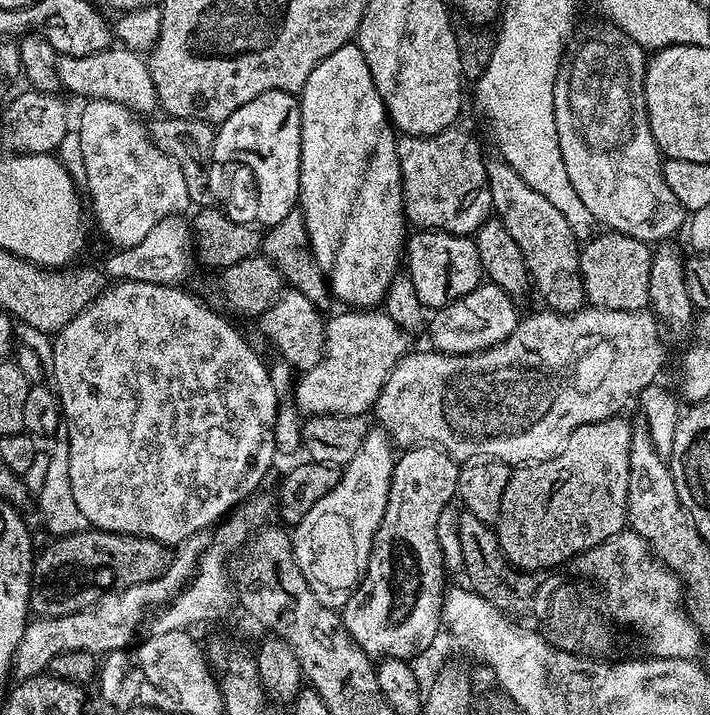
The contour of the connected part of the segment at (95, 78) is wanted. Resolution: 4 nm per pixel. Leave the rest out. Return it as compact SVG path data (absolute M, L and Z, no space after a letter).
M113 46L82 58L60 56L56 61L57 74L60 75L61 89L73 92L76 96L84 96L88 100L109 100L131 108L137 114L157 111L156 87L154 78L150 78L150 70L142 59L141 53L132 52L123 46Z

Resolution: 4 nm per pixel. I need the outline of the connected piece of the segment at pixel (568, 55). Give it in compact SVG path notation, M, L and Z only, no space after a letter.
M604 22L601 25L589 36L582 37L573 48L571 45L560 61L554 86L554 122L558 126L562 162L566 162L566 174L570 174L574 190L578 190L578 198L582 198L586 210L594 214L597 225L640 239L649 246L668 242L679 228L681 231L685 227L686 209L674 198L670 186L666 186L662 153L648 125L644 97L644 74L648 69L646 49L615 24Z

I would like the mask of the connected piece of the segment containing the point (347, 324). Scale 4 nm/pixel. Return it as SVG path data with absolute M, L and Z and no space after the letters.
M340 310L327 317L324 326L324 354L310 369L301 371L294 384L297 412L310 416L364 416L375 409L376 399L394 366L409 351L405 329L400 328L383 310Z

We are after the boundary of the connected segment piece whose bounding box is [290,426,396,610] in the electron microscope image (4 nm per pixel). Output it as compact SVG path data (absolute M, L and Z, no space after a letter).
M379 426L369 427L358 454L354 454L354 458L350 458L350 462L343 465L337 484L328 494L318 499L314 506L310 506L309 512L291 529L292 549L298 562L298 570L302 570L306 586L314 590L314 598L318 598L322 606L343 609L344 603L352 597L353 590L364 579L364 572L368 568L368 559L372 553L374 534L382 522L382 514L386 514L386 498L390 492L395 465L394 445L386 430Z

